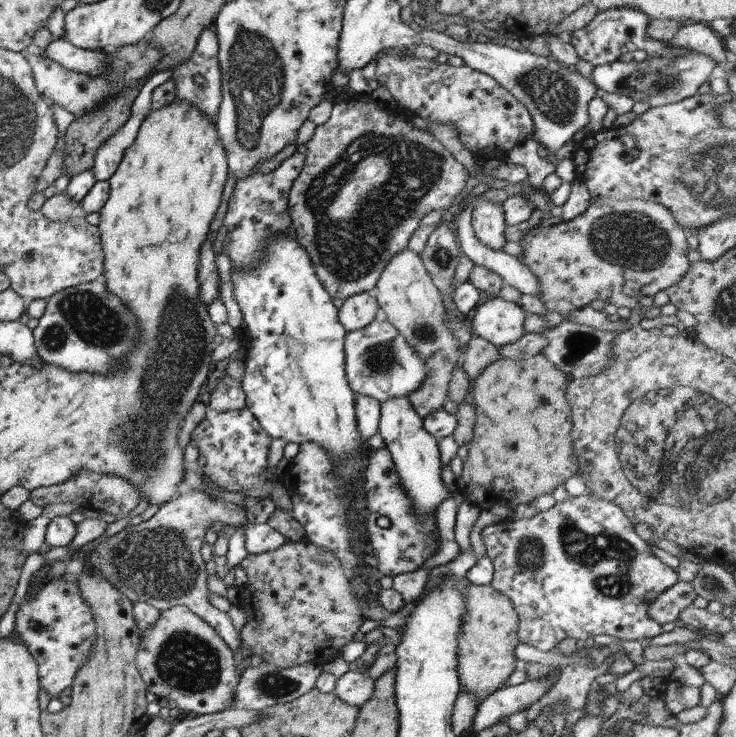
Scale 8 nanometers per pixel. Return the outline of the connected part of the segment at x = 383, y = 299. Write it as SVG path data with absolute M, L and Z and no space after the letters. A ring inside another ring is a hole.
M408 248L403 249L385 265L381 271L379 278L376 280L373 289L369 289L367 294L371 295L378 304L380 316L383 320L389 322L393 328L405 339L408 345L411 345L417 354L420 356L426 372L422 383L413 389L406 397L412 404L415 412L424 419L428 414L442 408L443 402L447 397L447 384L451 378L451 372L455 368L455 364L461 366L463 360L463 352L460 349L458 340L452 335L452 330L449 328L448 320L446 319L446 310L442 305L442 298L437 288L432 283L429 273L425 270L420 256Z

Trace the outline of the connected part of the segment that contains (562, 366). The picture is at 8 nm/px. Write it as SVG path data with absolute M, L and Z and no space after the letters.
M561 321L557 326L545 332L549 344L541 354L571 380L592 377L604 371L612 362L612 341L621 332L605 332L589 325L580 325L571 321Z

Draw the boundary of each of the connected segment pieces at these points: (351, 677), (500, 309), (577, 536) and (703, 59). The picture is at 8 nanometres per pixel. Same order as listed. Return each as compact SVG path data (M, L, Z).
M354 668L336 678L331 692L339 700L359 708L373 694L373 689L374 680Z
M501 297L483 298L469 315L473 336L500 347L514 343L525 334L524 310Z
M584 492L576 497L568 496L565 502L555 503L532 518L499 521L481 529L486 557L492 564L489 585L509 597L518 616L519 643L547 652L567 636L575 640L587 640L599 634L616 636L619 640L654 637L647 634L656 623L648 615L648 608L659 593L678 580L675 571L651 552L650 543L638 538L633 527L618 506Z
M689 53L679 56L679 58L671 57L670 59L668 57L649 56L649 60L637 63L633 60L628 63L613 61L609 64L594 66L591 70L591 80L597 89L601 89L605 93L625 95L633 99L634 102L647 101L651 107L656 107L665 103L680 101L697 93L698 86L708 81L709 74L715 63L716 60L712 60L707 55L701 53Z

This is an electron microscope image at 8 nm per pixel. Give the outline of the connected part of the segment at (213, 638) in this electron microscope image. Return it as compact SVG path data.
M181 605L168 608L167 610L161 611L157 617L155 624L140 635L139 648L137 649L136 655L134 656L134 662L138 668L140 677L143 679L143 684L147 691L155 694L157 700L160 702L168 703L171 706L177 706L183 714L192 715L204 715L207 713L216 713L217 711L224 711L228 708L232 701L232 694L238 681L237 668L233 666L233 652L225 644L225 641L218 636L217 632L209 626L204 620L201 620L198 616L195 616L187 607Z

